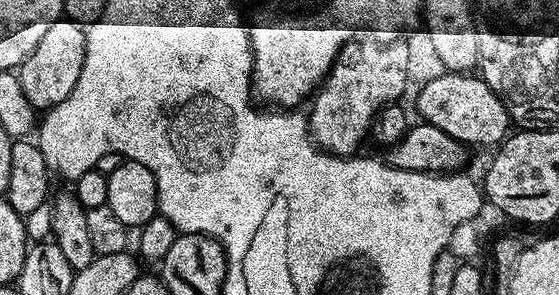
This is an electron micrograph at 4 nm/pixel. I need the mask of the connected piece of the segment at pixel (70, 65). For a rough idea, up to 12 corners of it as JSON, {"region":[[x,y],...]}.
{"region":[[56,19],[21,62],[38,112],[75,89],[87,57],[86,28]]}

